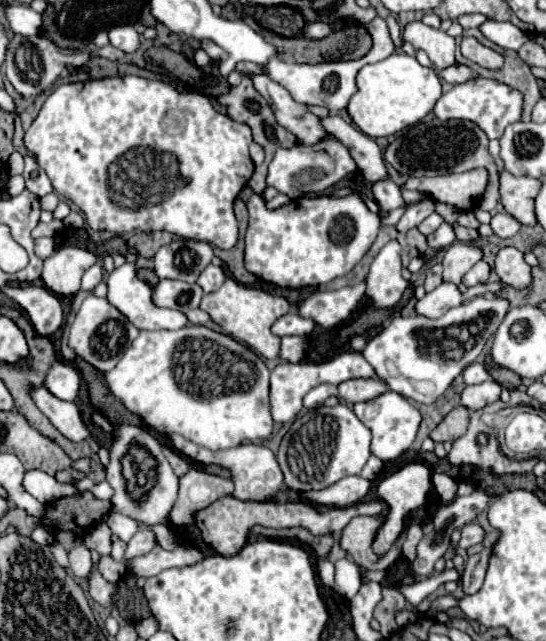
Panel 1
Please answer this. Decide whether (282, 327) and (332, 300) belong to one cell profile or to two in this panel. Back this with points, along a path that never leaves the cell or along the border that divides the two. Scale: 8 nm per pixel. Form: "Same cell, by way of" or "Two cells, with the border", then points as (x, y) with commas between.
Two cells, with the border (296, 308), (297, 312), (300, 312), (300, 315), (302, 317), (313, 319), (317, 323), (317, 327)

